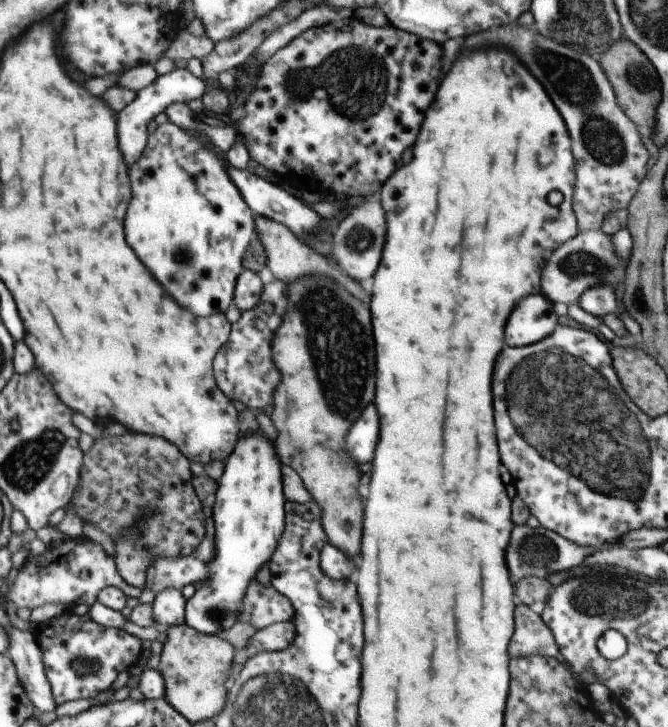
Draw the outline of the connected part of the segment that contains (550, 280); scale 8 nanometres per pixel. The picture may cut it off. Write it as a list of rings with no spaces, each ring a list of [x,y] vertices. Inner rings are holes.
[[[602,230],[581,232],[563,242],[550,254],[541,272],[541,292],[554,304],[564,302],[568,305],[578,299],[587,288],[596,285],[606,283],[616,290],[617,284],[625,282],[625,270],[626,267],[615,255],[610,235]]]

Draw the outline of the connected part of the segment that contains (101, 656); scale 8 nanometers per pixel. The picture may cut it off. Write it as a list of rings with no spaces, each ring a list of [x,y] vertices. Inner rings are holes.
[[[89,613],[82,616],[62,614],[54,617],[42,624],[36,634],[39,647],[43,654],[43,667],[51,684],[51,691],[57,705],[64,704],[68,700],[80,700],[80,698],[95,698],[100,692],[111,689],[114,680],[123,670],[130,669],[136,665],[142,658],[142,641],[137,637],[130,635],[124,629],[105,627],[96,624]],[[77,658],[83,658],[87,661],[98,661],[98,672],[92,675],[80,676],[72,667],[71,662]]]

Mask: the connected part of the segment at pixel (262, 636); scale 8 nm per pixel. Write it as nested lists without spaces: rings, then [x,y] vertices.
[[[292,621],[276,623],[257,630],[246,646],[248,656],[252,657],[258,652],[263,654],[284,651],[285,648],[293,644],[296,635],[297,632]]]

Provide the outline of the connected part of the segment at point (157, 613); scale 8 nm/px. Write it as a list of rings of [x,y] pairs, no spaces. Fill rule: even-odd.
[[[166,589],[151,602],[156,627],[164,630],[185,624],[186,600],[178,589]]]

